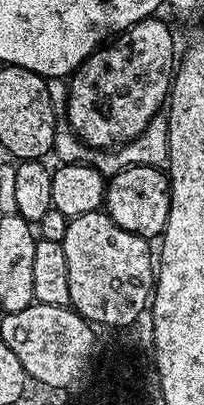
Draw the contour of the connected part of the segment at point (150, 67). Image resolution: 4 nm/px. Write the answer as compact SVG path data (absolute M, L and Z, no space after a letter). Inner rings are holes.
M161 16L139 20L98 46L91 56L87 56L87 60L83 60L81 67L73 71L67 82L67 101L63 111L64 117L69 117L68 129L94 151L112 150L132 142L141 135L143 128L147 128L147 124L151 124L153 118L162 113L174 73L173 34L168 24Z

